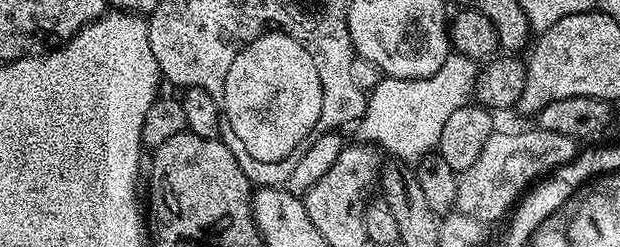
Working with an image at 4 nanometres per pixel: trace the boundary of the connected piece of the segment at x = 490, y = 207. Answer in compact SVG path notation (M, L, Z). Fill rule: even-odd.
M496 131L484 143L476 163L457 174L455 206L457 212L476 219L484 226L507 216L523 193L539 179L559 169L580 152L579 142L555 133L502 133Z

